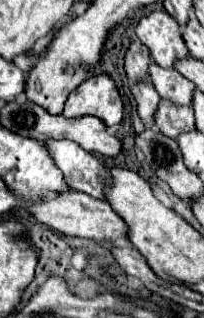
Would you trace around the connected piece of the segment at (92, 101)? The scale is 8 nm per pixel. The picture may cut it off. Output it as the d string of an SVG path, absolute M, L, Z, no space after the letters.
M107 73L85 79L75 91L69 93L65 103L65 117L95 115L107 123L107 127L119 125L123 117L123 101L115 81Z

